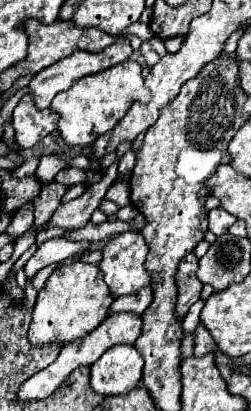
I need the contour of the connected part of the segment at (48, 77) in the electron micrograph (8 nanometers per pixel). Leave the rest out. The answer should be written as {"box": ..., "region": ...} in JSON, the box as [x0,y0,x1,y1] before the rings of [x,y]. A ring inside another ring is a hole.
{"box":[28,38,133,110],"region":[[[126,38],[116,40],[116,44],[110,44],[108,48],[104,48],[102,52],[96,52],[96,54],[94,54],[94,52],[86,52],[86,50],[76,50],[72,56],[68,56],[68,58],[56,62],[56,64],[52,64],[52,66],[48,66],[48,68],[44,68],[42,72],[38,72],[38,74],[32,78],[32,82],[30,82],[30,86],[28,86],[28,92],[34,96],[36,108],[42,108],[42,110],[44,110],[44,108],[50,106],[52,98],[54,98],[58,92],[68,90],[78,78],[88,76],[88,74],[102,72],[102,70],[106,70],[106,68],[110,68],[110,66],[114,66],[114,64],[120,64],[120,62],[128,60],[128,58],[132,56],[132,53],[133,49],[132,46],[130,46],[130,40],[126,40]]]}

